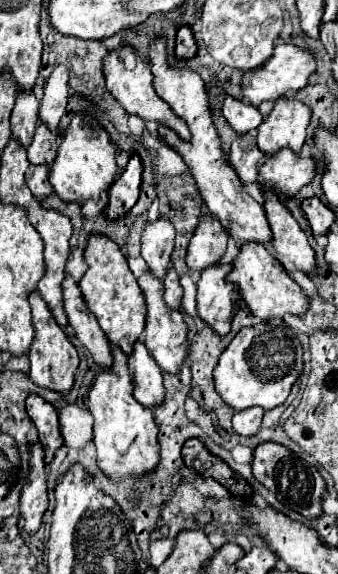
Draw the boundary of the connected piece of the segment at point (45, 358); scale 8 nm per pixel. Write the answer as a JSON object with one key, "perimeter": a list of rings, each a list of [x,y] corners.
{"perimeter":[[[38,292],[30,294],[30,306],[32,306],[32,322],[34,322],[36,338],[34,338],[34,342],[30,346],[30,352],[28,352],[28,358],[30,358],[28,376],[40,388],[48,388],[48,390],[54,390],[54,392],[60,392],[60,394],[68,394],[72,390],[74,374],[76,374],[78,364],[80,364],[78,352],[70,344],[70,340],[66,338],[64,330],[56,324],[52,312],[48,310],[46,302],[40,298]]]}

